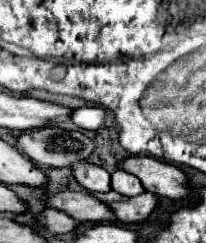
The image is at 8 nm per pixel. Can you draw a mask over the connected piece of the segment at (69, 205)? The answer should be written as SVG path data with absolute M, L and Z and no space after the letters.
M60 191L60 193L48 195L44 201L48 207L60 209L60 211L68 213L70 217L74 217L74 221L78 221L78 225L86 223L86 221L98 223L98 221L114 219L114 213L110 209L106 209L106 203L98 201L88 191L80 191L80 193Z

